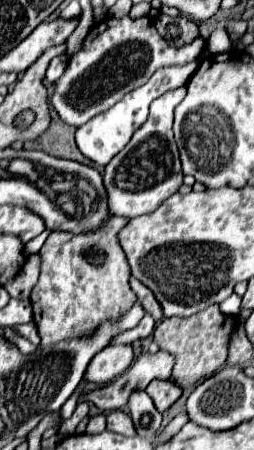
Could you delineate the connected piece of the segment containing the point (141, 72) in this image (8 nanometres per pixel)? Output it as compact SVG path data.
M104 17L84 39L84 47L70 59L64 75L56 81L56 91L50 97L60 119L68 125L80 127L98 113L116 105L126 93L144 85L158 69L168 65L188 65L204 53L206 41L194 39L184 47L170 47L158 35L150 17Z

